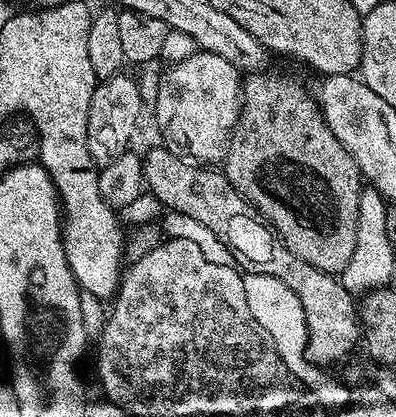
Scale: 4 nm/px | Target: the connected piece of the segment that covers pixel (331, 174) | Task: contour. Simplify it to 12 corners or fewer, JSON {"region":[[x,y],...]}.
{"region":[[252,73],[224,176],[339,276],[362,176],[300,83]]}

